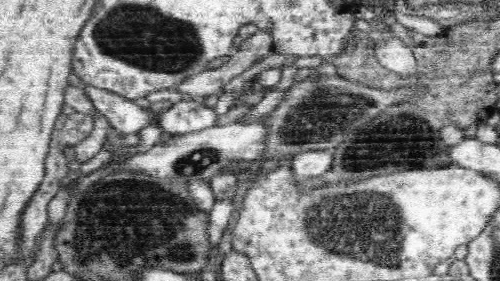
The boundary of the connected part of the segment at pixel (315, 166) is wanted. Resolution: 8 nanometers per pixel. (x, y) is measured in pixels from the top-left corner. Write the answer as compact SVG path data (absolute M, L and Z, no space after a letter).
M312 148L298 152L291 157L291 164L300 182L308 181L310 178L323 175L332 168L334 160L334 149Z

